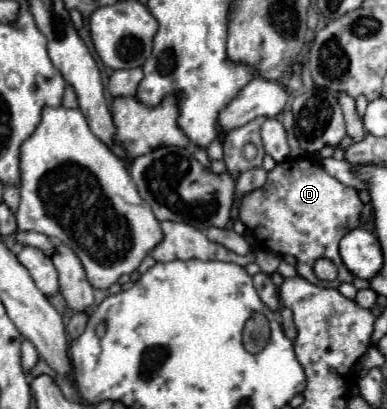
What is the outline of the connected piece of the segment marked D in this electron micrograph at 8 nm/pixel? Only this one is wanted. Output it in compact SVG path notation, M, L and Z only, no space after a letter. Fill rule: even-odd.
M287 158L283 162L279 162L267 176L267 182L263 188L253 190L249 194L243 196L241 200L241 210L239 210L239 220L253 232L253 236L257 238L257 242L267 248L273 250L281 256L291 254L297 258L297 272L307 278L309 282L323 286L323 288L337 288L341 282L353 282L353 274L347 270L347 266L343 264L341 256L339 256L339 240L351 232L353 228L359 226L359 214L361 214L363 202L359 200L359 192L355 188L347 188L345 184L341 184L339 180L335 180L331 174L325 172L323 166L319 166L317 162L309 160L309 158ZM317 258L329 258L339 274L333 282L325 282L319 280L313 272L313 264Z

